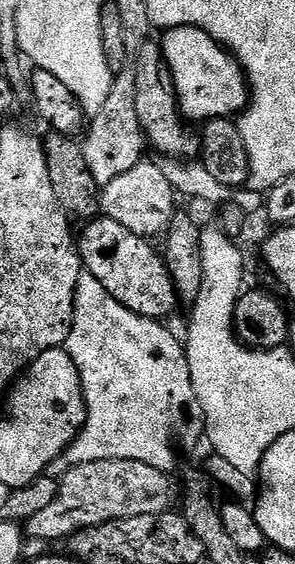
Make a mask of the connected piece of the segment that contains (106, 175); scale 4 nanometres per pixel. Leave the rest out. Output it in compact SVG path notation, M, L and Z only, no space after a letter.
M127 65L123 72L119 71L114 76L108 97L98 106L94 115L95 120L92 123L90 120L81 142L85 161L89 164L89 173L93 173L93 177L99 184L105 185L113 181L113 177L121 177L121 173L129 173L133 165L144 162L145 159L143 155L145 136L141 129L141 121L137 117L137 85L134 66Z

